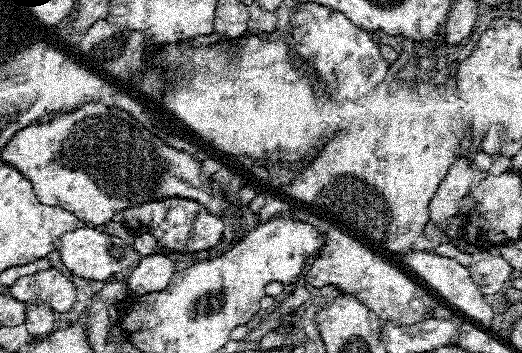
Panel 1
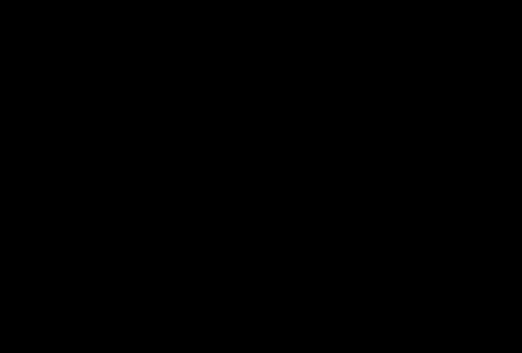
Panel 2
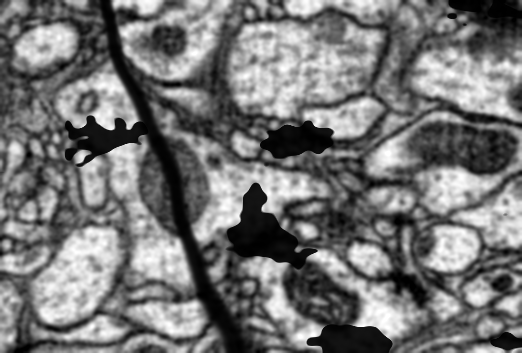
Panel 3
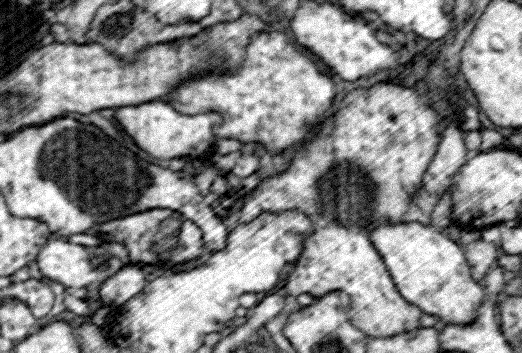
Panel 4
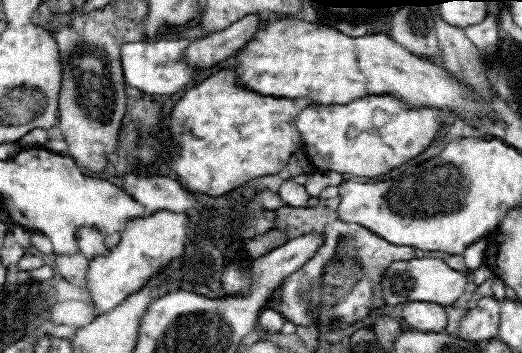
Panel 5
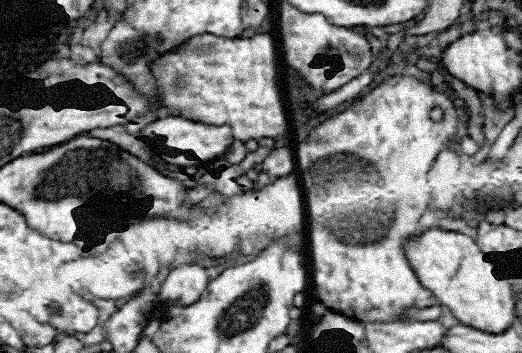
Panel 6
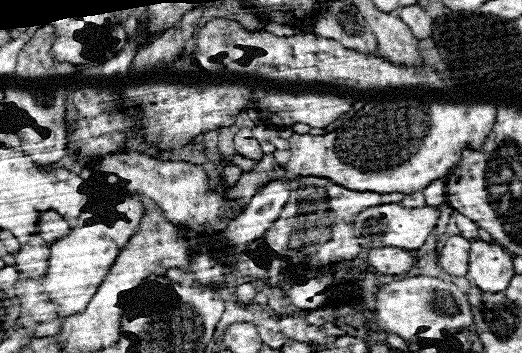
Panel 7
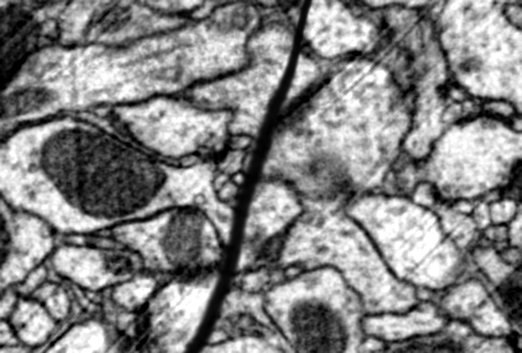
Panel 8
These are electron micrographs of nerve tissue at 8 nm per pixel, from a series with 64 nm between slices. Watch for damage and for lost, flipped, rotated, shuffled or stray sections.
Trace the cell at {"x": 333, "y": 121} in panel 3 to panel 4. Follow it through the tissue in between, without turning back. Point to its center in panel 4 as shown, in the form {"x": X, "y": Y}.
{"x": 157, "y": 128}

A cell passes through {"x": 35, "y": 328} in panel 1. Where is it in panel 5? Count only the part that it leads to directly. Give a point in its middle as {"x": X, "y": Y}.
{"x": 519, "y": 330}

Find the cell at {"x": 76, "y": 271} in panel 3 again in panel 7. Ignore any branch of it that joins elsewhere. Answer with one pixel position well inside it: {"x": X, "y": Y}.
{"x": 77, "y": 264}

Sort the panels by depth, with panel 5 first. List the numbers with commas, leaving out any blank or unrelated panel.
5, 7, 8, 4, 1, 6, 3

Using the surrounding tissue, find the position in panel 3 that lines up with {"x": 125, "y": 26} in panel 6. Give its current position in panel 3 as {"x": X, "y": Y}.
{"x": 403, "y": 0}

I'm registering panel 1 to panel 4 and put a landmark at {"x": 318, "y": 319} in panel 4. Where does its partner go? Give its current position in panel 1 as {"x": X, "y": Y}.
{"x": 345, "y": 309}

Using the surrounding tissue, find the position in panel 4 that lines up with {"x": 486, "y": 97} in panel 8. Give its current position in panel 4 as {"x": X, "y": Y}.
{"x": 507, "y": 128}

